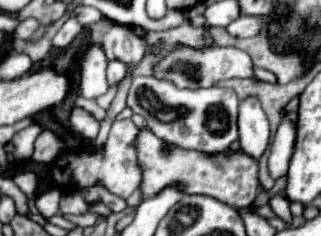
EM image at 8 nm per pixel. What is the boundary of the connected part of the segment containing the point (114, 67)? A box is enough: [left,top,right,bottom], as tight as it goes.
[107,60,125,86]

